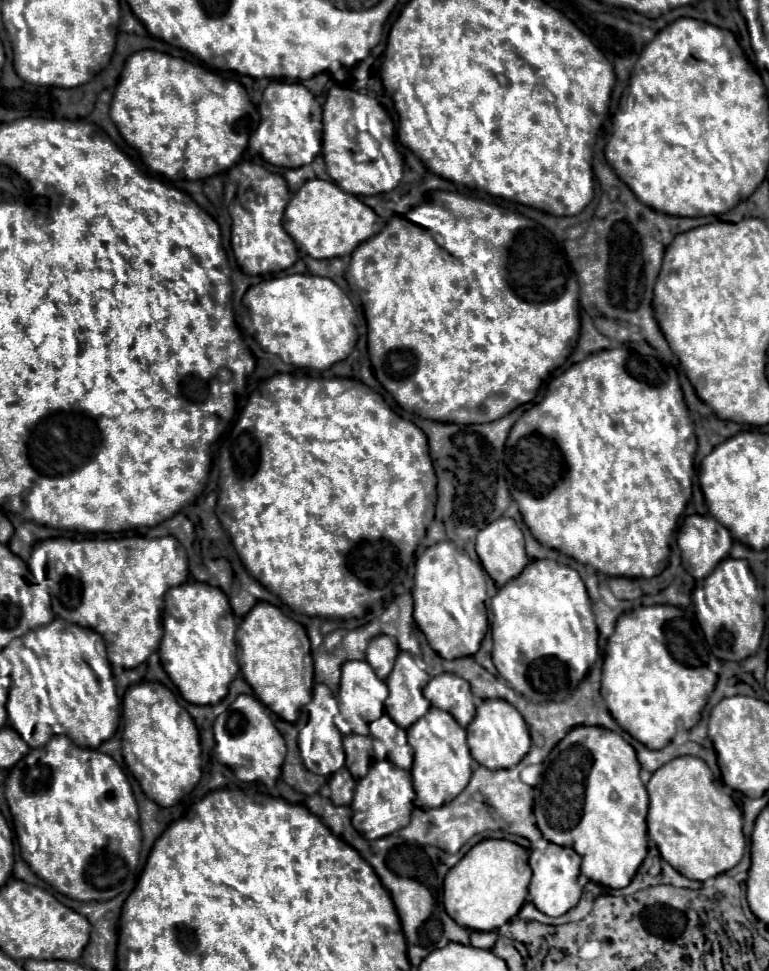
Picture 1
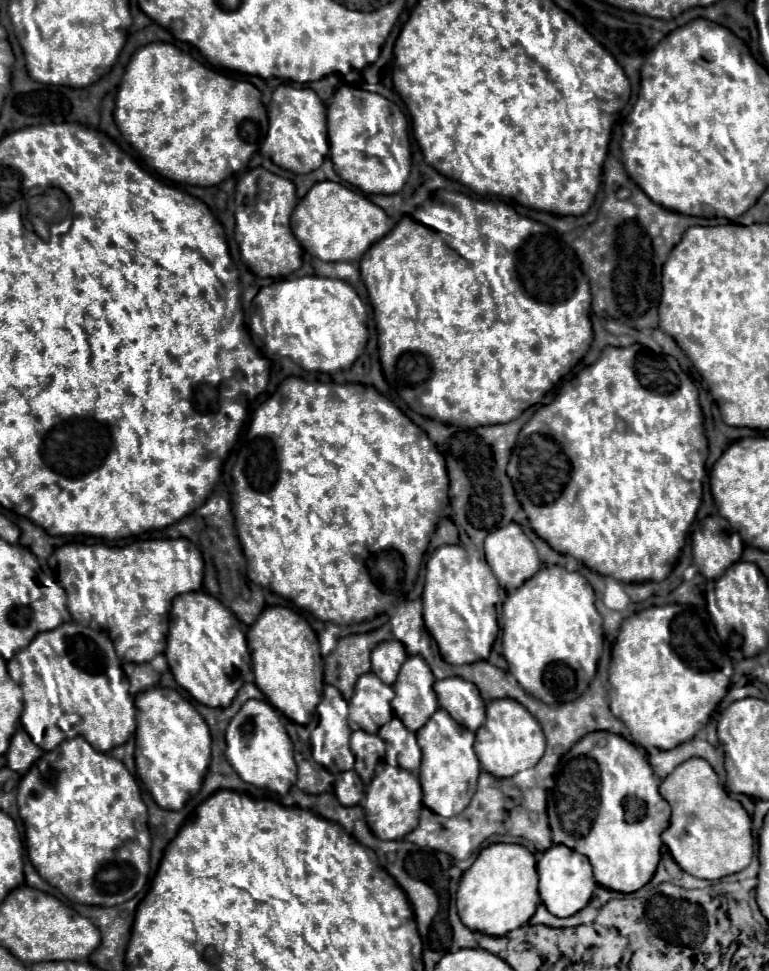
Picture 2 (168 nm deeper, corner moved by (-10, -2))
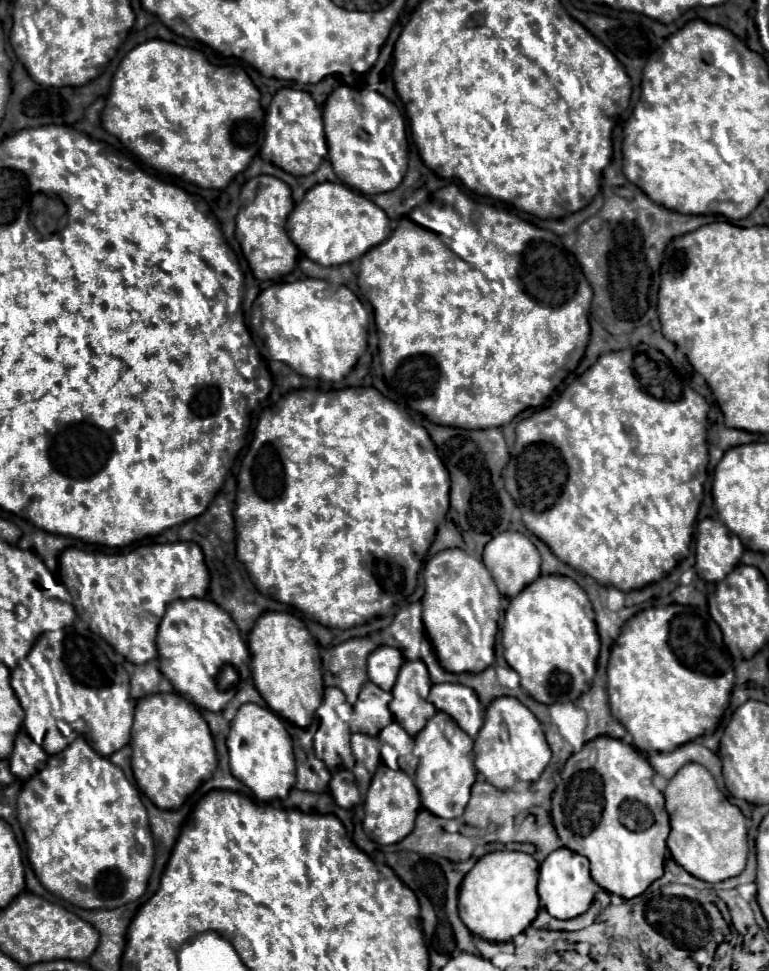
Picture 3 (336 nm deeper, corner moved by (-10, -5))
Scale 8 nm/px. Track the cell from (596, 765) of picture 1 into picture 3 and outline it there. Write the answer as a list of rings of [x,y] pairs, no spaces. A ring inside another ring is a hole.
[[[596,737],[566,761],[552,795],[552,821],[562,845],[574,853],[588,857],[592,879],[602,889],[620,895],[622,899],[638,897],[664,873],[666,837],[670,825],[668,813],[664,809],[664,795],[654,787],[652,777],[654,769],[648,765],[646,757],[640,751],[614,737]]]

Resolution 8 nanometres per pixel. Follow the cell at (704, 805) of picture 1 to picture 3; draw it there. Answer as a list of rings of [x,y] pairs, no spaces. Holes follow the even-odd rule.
[[[696,763],[684,765],[684,769],[668,781],[664,797],[666,811],[670,815],[670,835],[666,843],[678,865],[682,865],[696,879],[708,883],[720,883],[744,871],[748,857],[746,817],[736,805],[726,803],[708,769]]]

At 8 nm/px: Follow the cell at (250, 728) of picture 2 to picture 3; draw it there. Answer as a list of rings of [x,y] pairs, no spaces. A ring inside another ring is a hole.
[[[244,703],[230,727],[228,739],[228,753],[230,753],[230,769],[236,779],[240,779],[260,801],[272,799],[286,799],[290,789],[296,783],[294,775],[294,753],[290,735],[276,713],[256,703]]]

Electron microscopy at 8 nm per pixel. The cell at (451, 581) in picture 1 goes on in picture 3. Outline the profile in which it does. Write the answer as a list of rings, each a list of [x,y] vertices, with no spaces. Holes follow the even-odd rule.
[[[444,549],[424,567],[422,619],[440,665],[452,673],[480,673],[494,663],[500,591],[482,561],[462,549]]]

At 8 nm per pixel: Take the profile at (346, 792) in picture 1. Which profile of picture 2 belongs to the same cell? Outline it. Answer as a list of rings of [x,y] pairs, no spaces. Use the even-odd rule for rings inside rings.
[[[354,770],[336,776],[334,794],[342,806],[356,806],[364,796],[364,784]]]

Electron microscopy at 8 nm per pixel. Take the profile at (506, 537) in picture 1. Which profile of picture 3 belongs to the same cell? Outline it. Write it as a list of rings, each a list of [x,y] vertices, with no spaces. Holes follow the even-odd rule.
[[[504,531],[488,541],[484,549],[484,565],[490,571],[500,593],[504,597],[514,597],[520,593],[520,589],[524,589],[524,585],[530,585],[540,575],[540,553],[526,535],[518,531]]]

